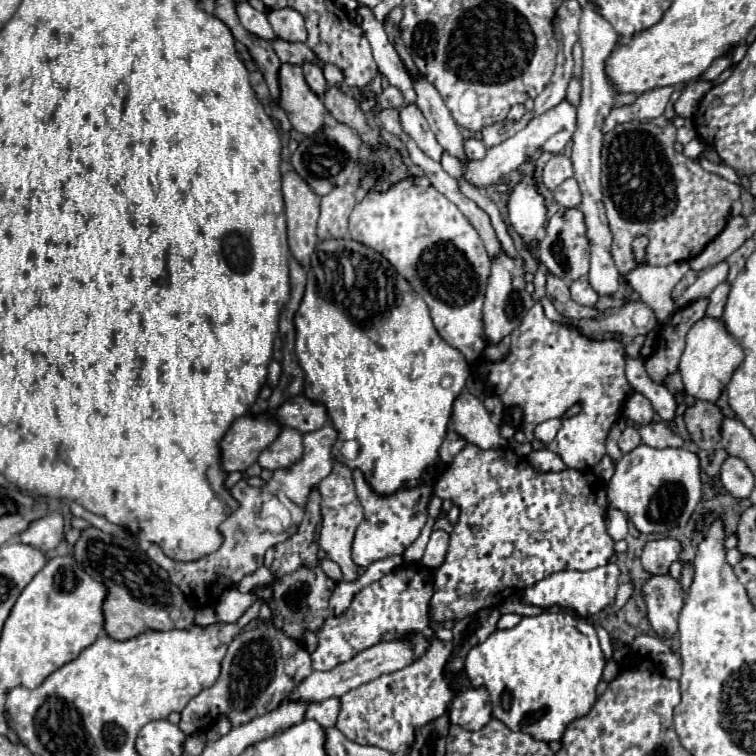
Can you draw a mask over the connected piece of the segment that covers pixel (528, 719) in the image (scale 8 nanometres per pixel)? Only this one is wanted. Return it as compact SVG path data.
M542 612L538 616L524 616L522 622L510 630L496 630L486 642L476 644L466 656L466 674L472 686L484 686L492 698L492 714L514 732L526 732L536 740L554 742L564 736L568 722L582 718L596 702L596 686L602 680L606 666L604 652L598 642L596 628L588 622L576 620L566 612Z

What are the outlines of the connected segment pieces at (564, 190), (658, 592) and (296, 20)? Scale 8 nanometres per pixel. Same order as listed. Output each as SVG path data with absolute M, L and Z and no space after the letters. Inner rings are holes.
M574 178L564 180L564 182L554 190L554 202L556 202L560 208L578 208L578 206L580 206L580 200L582 200L582 194L580 194L578 182L576 182Z
M670 574L652 576L642 586L646 612L652 630L660 638L672 638L678 630L678 616L684 606L686 592Z
M290 8L272 10L268 14L268 20L278 38L284 38L286 42L306 42L308 34L306 34L304 18L296 10Z

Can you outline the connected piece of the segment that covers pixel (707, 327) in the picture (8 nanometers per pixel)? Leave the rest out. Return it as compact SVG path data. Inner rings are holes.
M702 318L686 336L686 350L680 358L680 376L686 394L704 402L718 402L720 394L728 386L734 370L744 362L744 352L736 340L726 332L724 324L714 318Z

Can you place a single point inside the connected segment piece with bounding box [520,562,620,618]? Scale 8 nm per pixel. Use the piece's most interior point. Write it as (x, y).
(589, 592)

